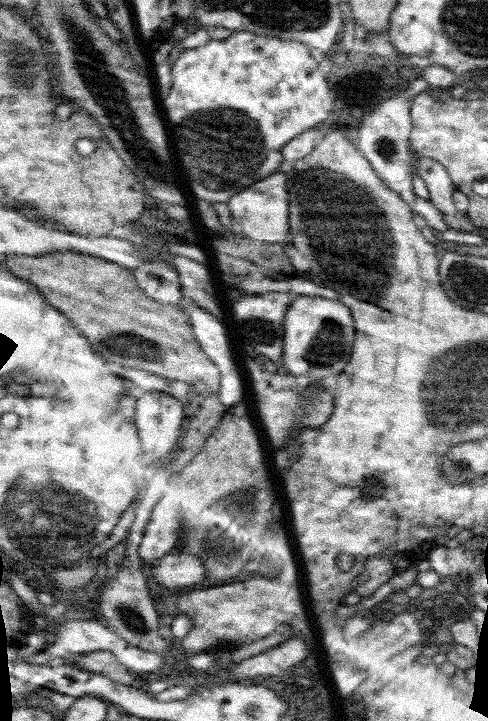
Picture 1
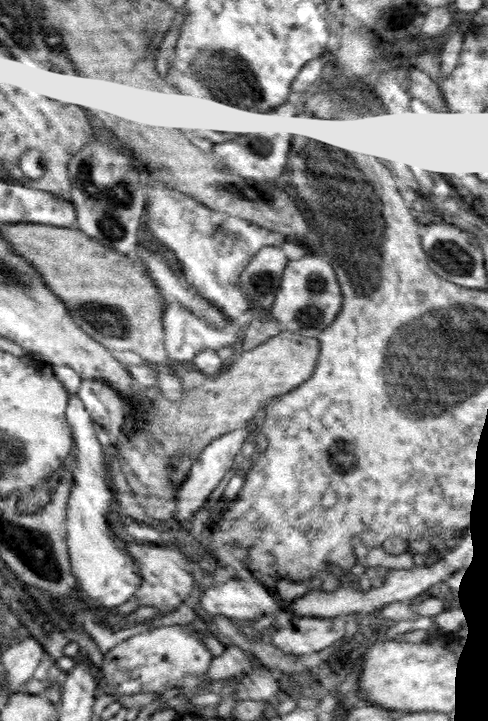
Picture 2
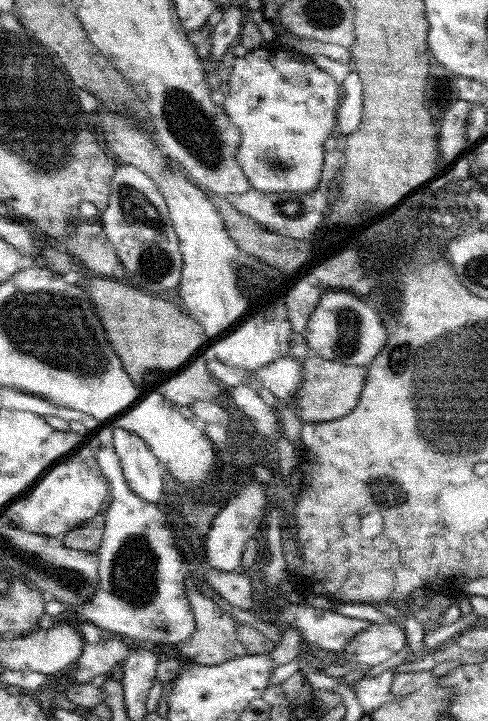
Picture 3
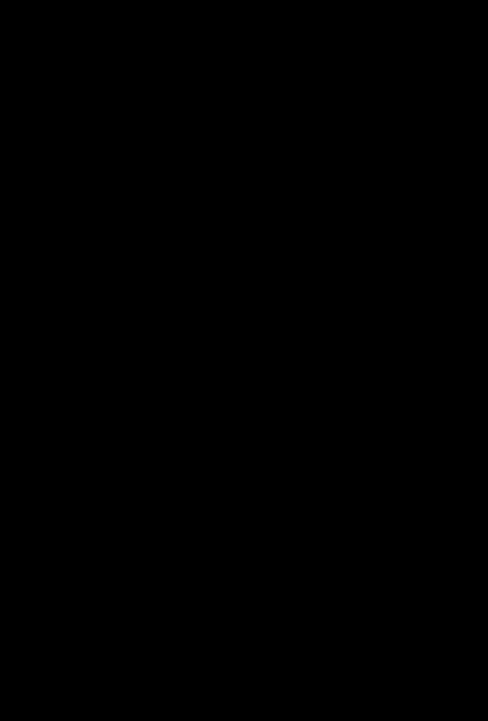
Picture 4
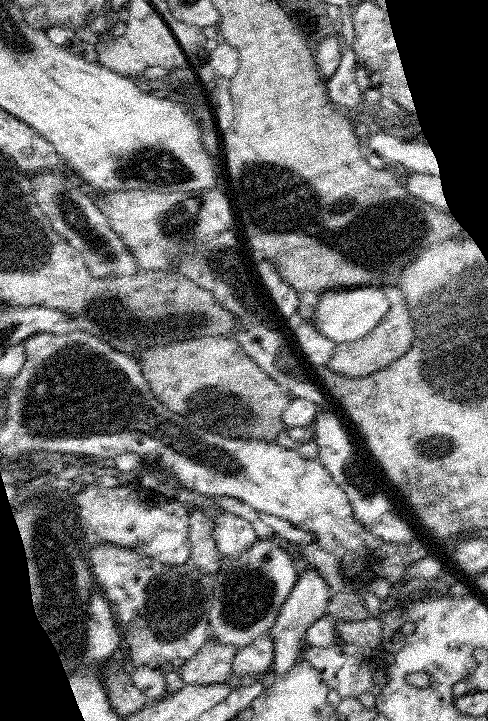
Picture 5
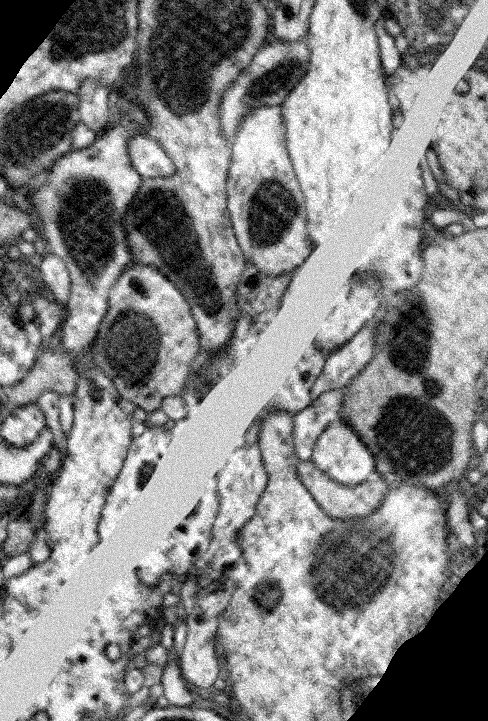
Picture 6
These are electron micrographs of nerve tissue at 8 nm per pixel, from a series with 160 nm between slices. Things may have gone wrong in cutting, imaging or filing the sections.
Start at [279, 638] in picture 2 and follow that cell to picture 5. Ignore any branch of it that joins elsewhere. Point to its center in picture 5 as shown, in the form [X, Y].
[476, 556]

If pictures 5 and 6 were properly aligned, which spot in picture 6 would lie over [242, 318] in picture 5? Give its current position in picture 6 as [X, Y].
[222, 308]

